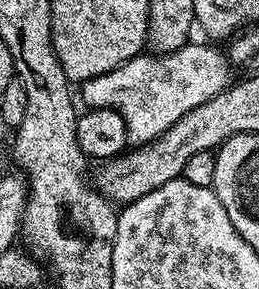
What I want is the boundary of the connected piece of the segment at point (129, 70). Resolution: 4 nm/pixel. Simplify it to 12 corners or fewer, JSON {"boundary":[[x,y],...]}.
{"boundary":[[191,41],[80,87],[151,143],[230,87],[229,54]]}

